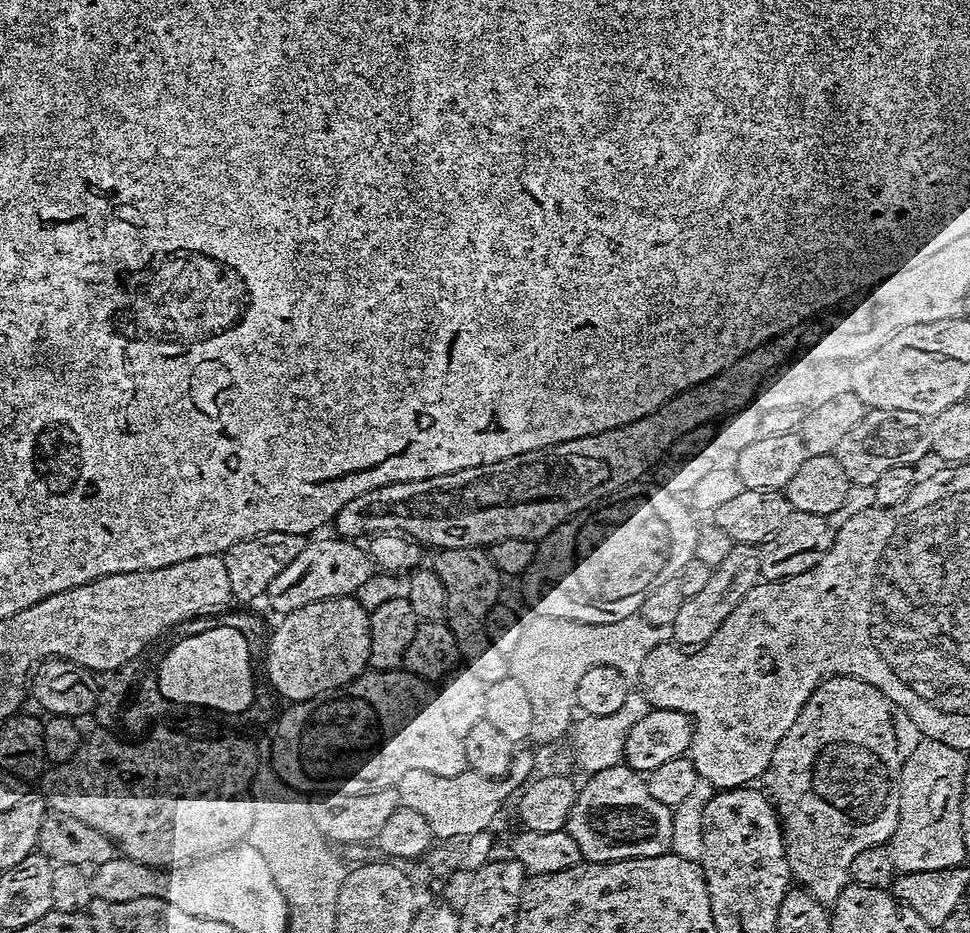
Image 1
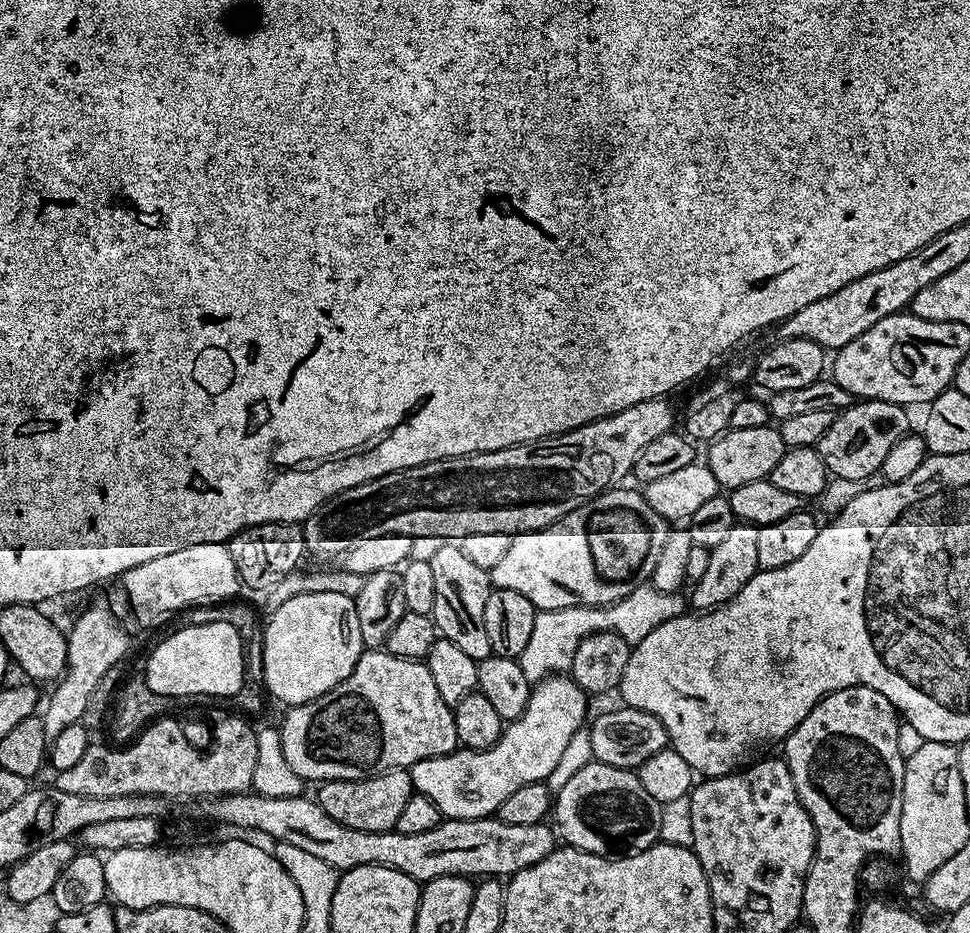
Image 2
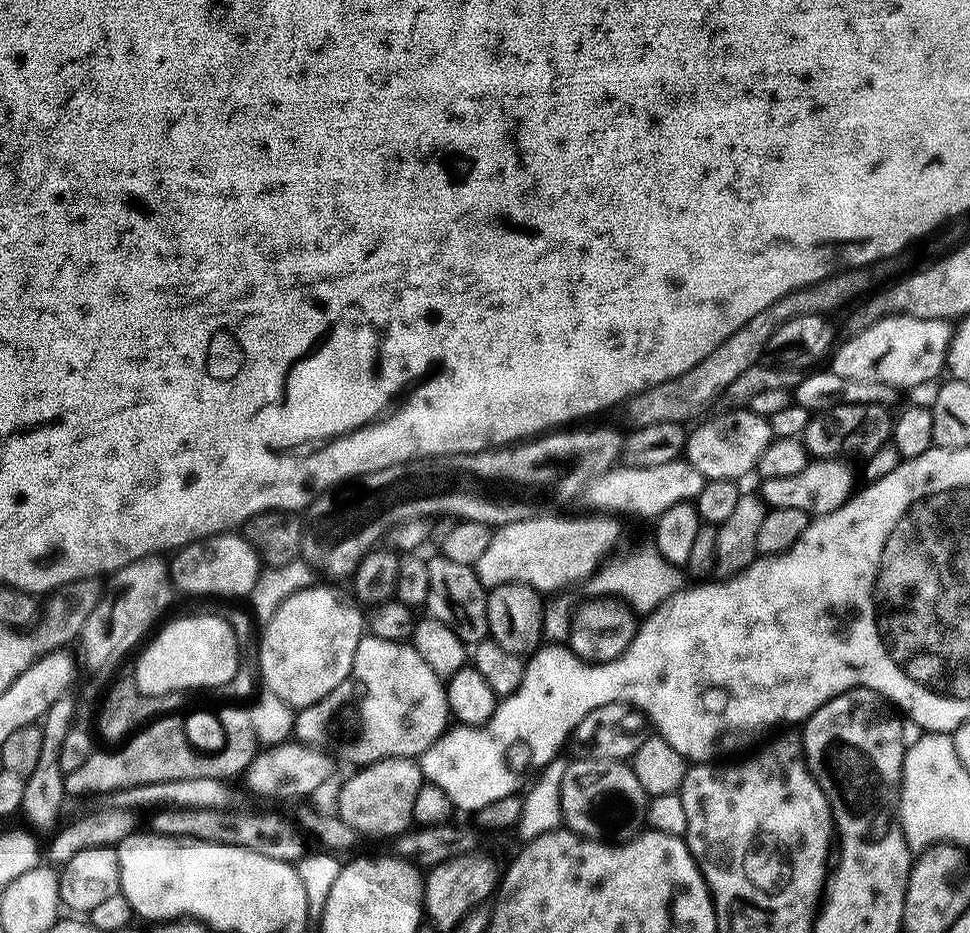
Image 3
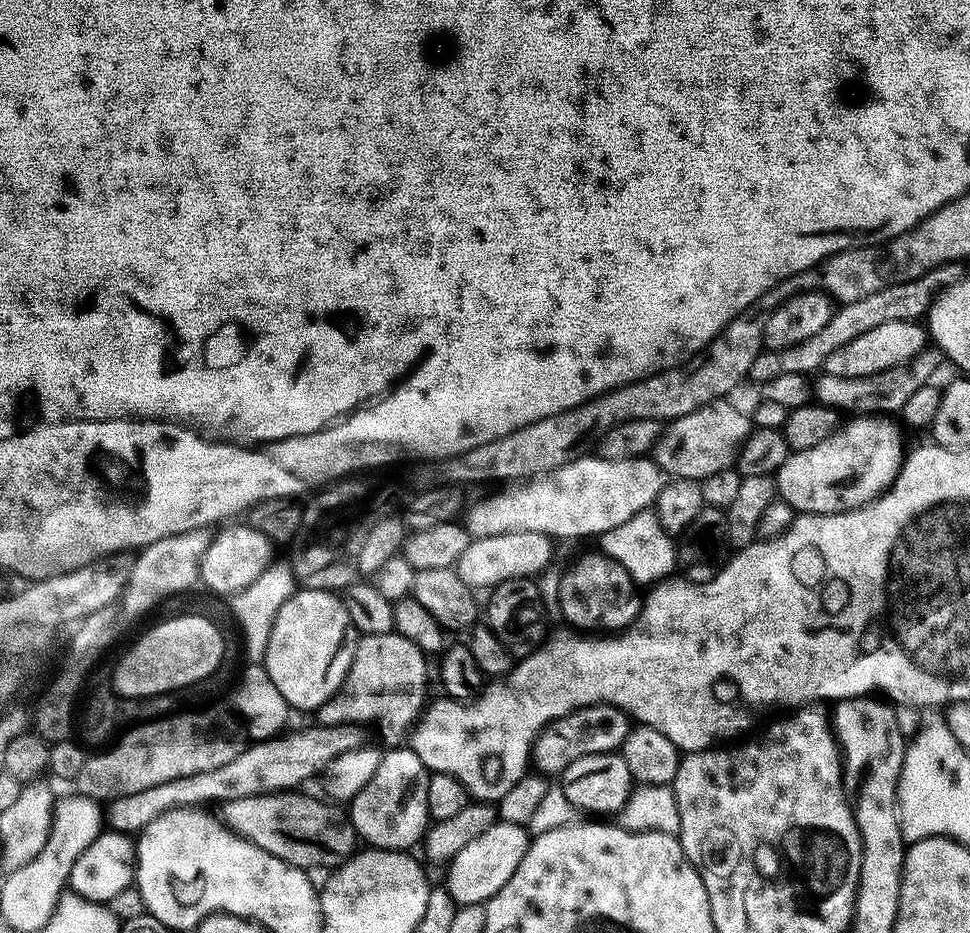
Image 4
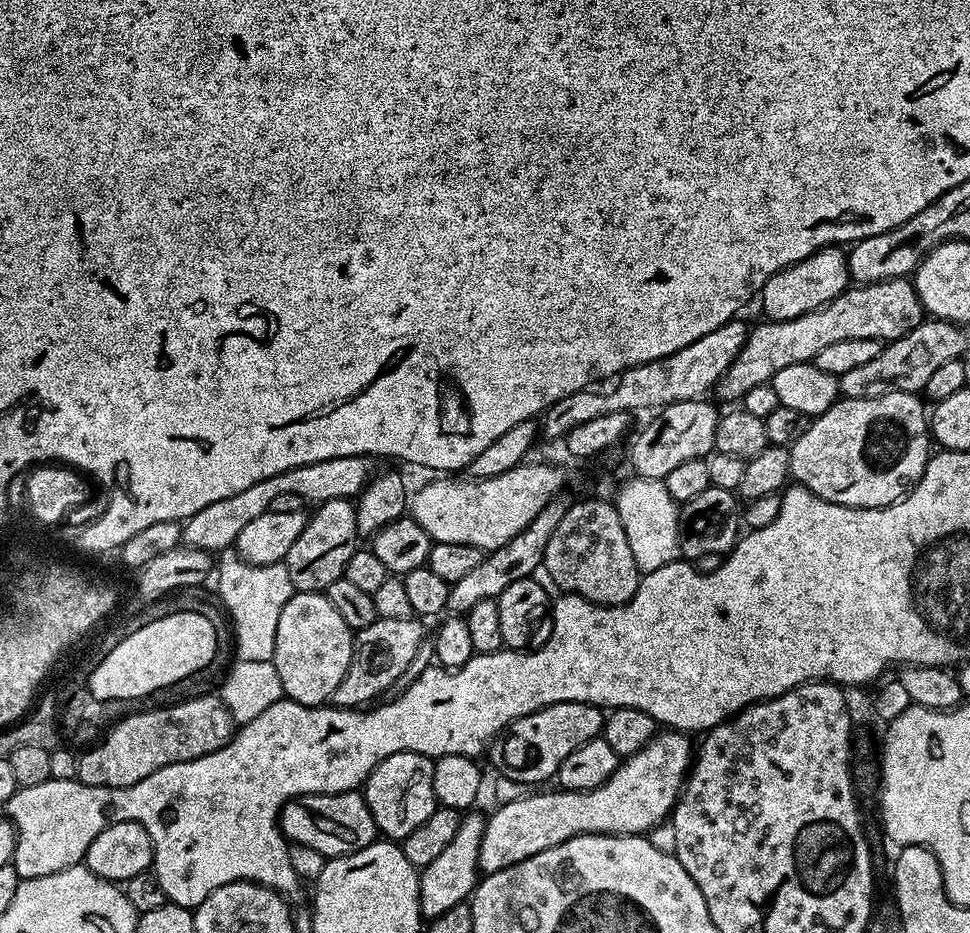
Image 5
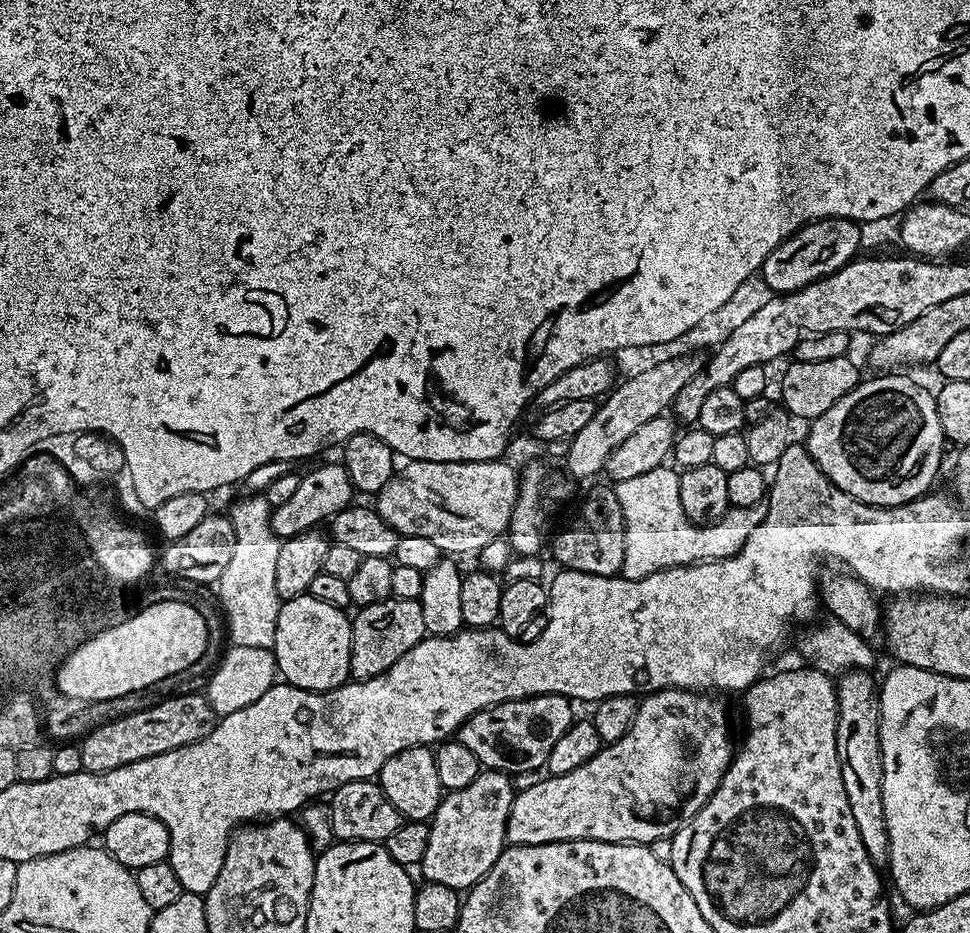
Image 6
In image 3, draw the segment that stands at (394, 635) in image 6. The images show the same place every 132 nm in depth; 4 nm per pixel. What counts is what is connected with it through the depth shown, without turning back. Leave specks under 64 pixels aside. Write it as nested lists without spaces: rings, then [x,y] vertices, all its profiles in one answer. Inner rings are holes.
[[[371,634],[361,636],[358,642],[358,650],[354,650],[354,662],[350,674],[342,683],[334,690],[330,690],[330,694],[326,694],[316,704],[311,704],[309,708],[301,708],[295,713],[295,729],[294,736],[297,741],[317,746],[327,745],[327,740],[332,744],[337,744],[340,747],[340,752],[349,760],[350,763],[356,764],[352,766],[363,766],[365,764],[373,764],[379,760],[384,760],[388,756],[394,758],[419,758],[423,756],[431,744],[443,733],[450,724],[450,713],[448,711],[448,693],[446,691],[445,681],[440,677],[430,666],[426,664],[425,659],[418,654],[418,650],[411,643],[401,642],[398,640],[383,640]]]

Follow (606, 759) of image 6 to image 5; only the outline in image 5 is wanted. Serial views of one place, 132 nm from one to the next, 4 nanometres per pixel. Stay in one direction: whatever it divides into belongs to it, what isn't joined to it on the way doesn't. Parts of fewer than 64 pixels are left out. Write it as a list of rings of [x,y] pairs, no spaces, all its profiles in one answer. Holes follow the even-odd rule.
[[[664,730],[652,737],[642,750],[638,750],[638,754],[627,757],[623,762],[617,763],[614,774],[610,774],[610,778],[605,784],[599,784],[597,788],[592,788],[588,792],[570,792],[567,790],[555,790],[556,792],[540,792],[544,790],[536,790],[533,796],[520,796],[517,800],[512,800],[509,804],[504,804],[497,810],[493,816],[487,817],[484,825],[484,833],[482,834],[482,846],[480,847],[480,872],[487,874],[489,872],[497,872],[506,866],[514,866],[518,862],[522,862],[526,858],[530,858],[534,854],[542,854],[542,850],[550,850],[550,846],[558,846],[562,842],[566,842],[575,836],[635,836],[647,834],[656,827],[657,824],[663,824],[672,815],[672,809],[676,807],[676,802],[680,798],[680,793],[684,791],[684,785],[690,775],[690,769],[694,763],[694,744],[691,744],[689,737],[685,733],[675,730]]]

